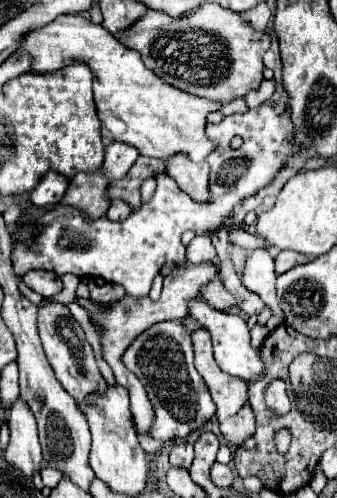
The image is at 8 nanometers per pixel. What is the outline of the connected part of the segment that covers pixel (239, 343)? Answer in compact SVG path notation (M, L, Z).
M192 298L190 302L188 302L188 314L194 318L194 320L198 320L208 332L210 332L210 336L212 336L212 342L214 342L214 356L216 356L216 362L218 362L218 366L226 372L226 374L230 374L230 376L236 376L236 378L240 378L240 380L244 380L244 382L254 382L254 380L258 380L258 378L262 378L262 374L264 374L264 362L262 362L262 358L260 358L260 354L258 354L258 350L254 350L252 346L250 346L250 328L246 326L246 322L240 318L240 316L236 316L236 314L228 314L228 312L220 312L220 310L212 310L210 306L206 306L206 302L202 302L200 298Z

